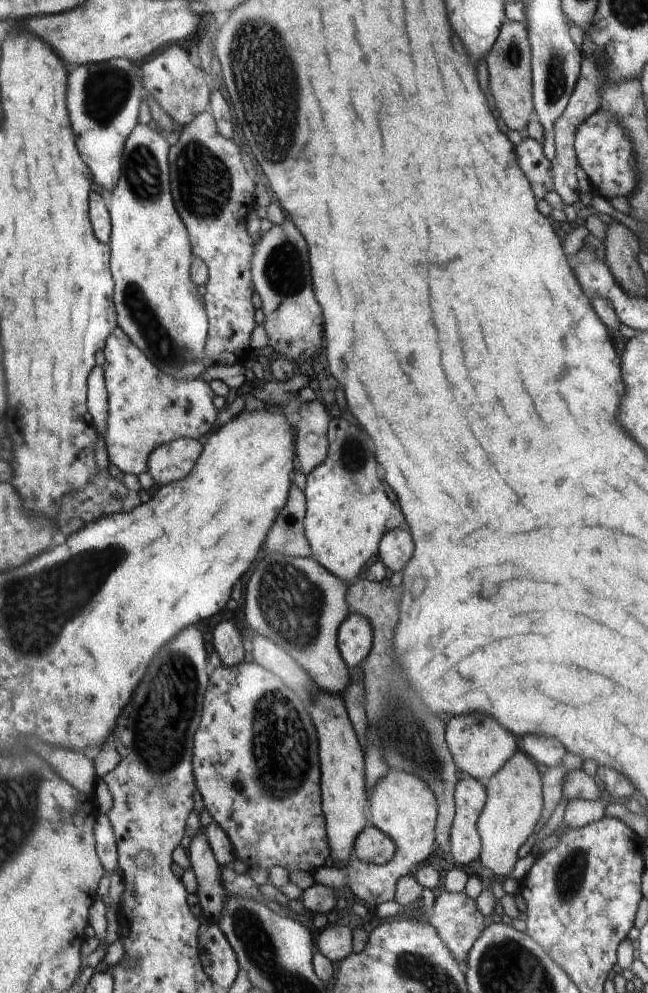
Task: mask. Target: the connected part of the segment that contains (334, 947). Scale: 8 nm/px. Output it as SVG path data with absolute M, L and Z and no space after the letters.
M344 925L324 929L318 936L316 951L331 962L340 962L352 950L352 931Z

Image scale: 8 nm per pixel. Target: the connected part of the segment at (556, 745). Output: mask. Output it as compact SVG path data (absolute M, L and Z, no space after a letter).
M524 735L520 741L526 753L548 768L559 767L567 753L565 746L556 738L542 738L542 736L536 738L534 735Z

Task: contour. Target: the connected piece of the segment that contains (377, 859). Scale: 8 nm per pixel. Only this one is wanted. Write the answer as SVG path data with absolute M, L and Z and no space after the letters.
M370 826L357 838L357 848L354 849L354 854L360 865L385 865L397 856L397 845L378 827Z

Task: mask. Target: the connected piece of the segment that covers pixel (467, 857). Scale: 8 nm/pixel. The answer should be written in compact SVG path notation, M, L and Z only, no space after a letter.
M465 776L457 784L457 816L452 826L452 856L457 866L461 864L470 864L480 856L482 850L481 838L477 829L477 822L480 813L484 812L484 802L486 802L486 791L479 780L474 777Z

